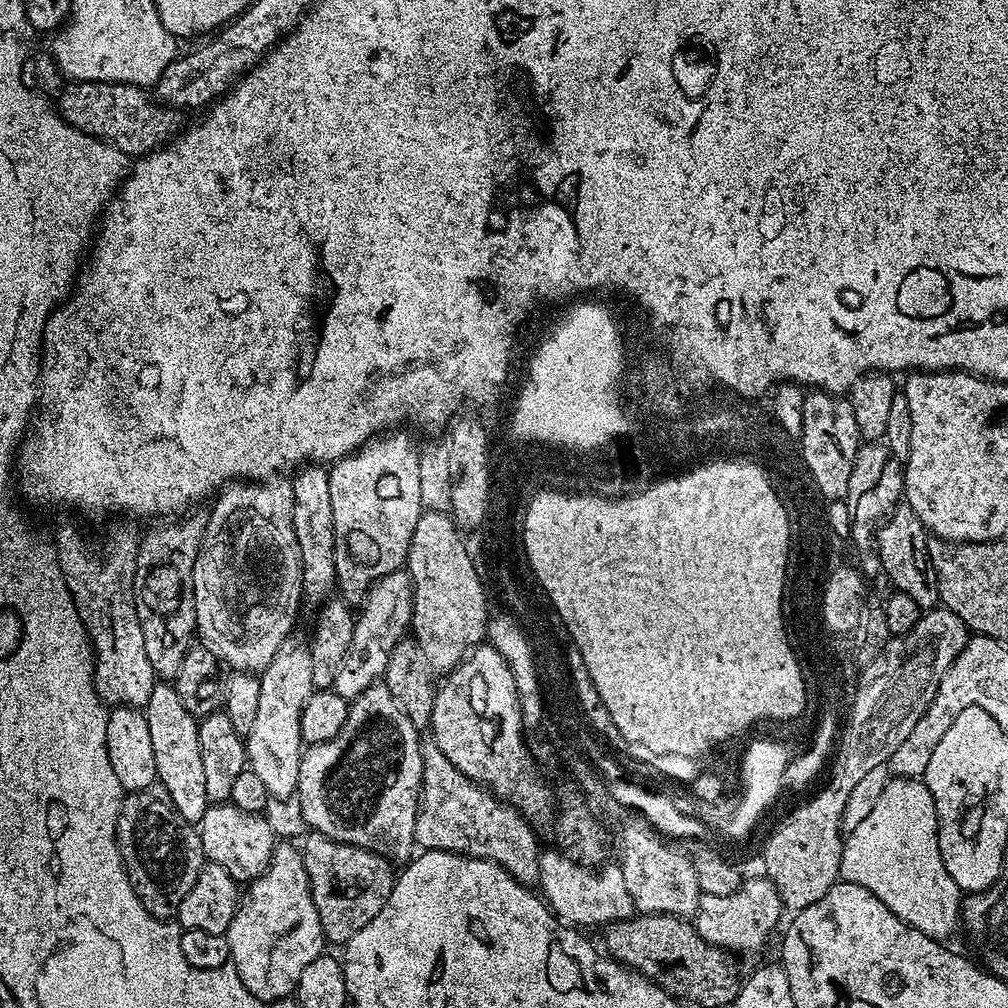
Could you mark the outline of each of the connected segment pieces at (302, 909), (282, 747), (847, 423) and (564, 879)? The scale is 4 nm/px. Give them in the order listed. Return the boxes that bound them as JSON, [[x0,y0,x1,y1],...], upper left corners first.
[[226,842,326,1000],[246,638,314,800],[804,392,862,501],[538,851,633,926]]

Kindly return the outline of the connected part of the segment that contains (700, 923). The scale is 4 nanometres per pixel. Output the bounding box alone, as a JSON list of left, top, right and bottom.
[694,878,782,954]

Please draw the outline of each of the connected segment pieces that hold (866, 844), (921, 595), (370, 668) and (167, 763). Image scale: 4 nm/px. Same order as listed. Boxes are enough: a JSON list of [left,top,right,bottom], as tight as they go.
[[840,778,962,942],[874,506,940,610],[334,570,412,702],[146,682,209,822]]

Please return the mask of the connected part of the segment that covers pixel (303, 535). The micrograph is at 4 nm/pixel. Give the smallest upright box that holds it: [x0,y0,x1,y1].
[291,463,336,606]

